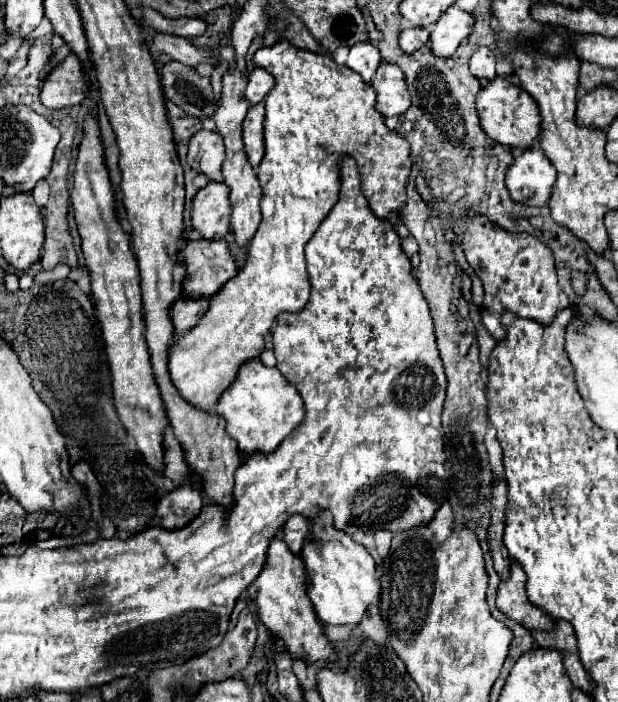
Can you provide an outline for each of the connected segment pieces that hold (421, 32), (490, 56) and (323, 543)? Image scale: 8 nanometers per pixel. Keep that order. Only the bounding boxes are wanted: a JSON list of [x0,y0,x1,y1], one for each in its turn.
[[399,28,429,52],[471,46,495,84],[281,512,381,626]]

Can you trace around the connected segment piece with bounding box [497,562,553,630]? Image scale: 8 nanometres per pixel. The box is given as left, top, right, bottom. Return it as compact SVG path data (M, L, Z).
M511 562L509 578L499 582L497 608L505 616L523 624L527 630L551 630L553 628L553 620L543 610L529 604L525 596L525 572L517 562Z

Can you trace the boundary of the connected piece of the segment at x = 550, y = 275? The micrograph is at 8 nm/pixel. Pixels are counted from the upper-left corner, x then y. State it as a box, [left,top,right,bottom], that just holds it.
[455,216,561,342]

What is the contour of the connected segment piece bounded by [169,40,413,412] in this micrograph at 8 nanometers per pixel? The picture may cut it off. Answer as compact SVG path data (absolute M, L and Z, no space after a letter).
M281 40L277 44L273 44L271 48L261 48L255 52L255 64L257 66L263 66L269 74L273 74L275 78L275 86L273 90L267 94L265 98L265 108L267 108L267 114L265 114L265 156L261 160L261 166L259 166L259 182L261 182L261 188L263 188L263 200L261 200L261 214L263 214L263 220L259 224L259 230L257 234L253 236L253 240L249 242L249 252L247 252L247 262L245 266L217 292L217 296L211 296L211 306L207 310L207 314L199 320L199 324L189 330L187 334L183 334L177 344L171 348L171 356L169 356L169 372L171 372L171 380L175 384L175 388L181 392L181 396L189 402L193 402L193 406L201 408L201 410L209 410L213 412L215 410L215 404L219 400L219 396L229 388L229 384L237 378L237 372L239 368L251 360L251 358L259 358L259 354L265 350L263 344L265 344L265 336L271 328L271 324L275 322L277 314L281 312L299 312L307 300L309 300L309 294L311 294L311 284L309 284L309 274L307 274L307 266L305 266L305 254L303 254L303 248L305 244L309 242L309 238L315 234L315 230L319 228L319 224L323 222L323 218L331 212L331 208L337 204L339 200L339 190L341 190L341 170L339 168L339 160L343 156L353 156L361 174L361 183L363 185L362 192L369 202L369 207L373 212L377 212L379 218L387 220L391 214L395 212L401 212L403 206L405 206L405 186L407 186L407 178L409 178L409 172L411 172L411 146L405 138L401 138L397 132L389 130L385 126L385 118L375 110L375 88L367 82L363 82L363 78L353 72L351 68L347 66L339 66L335 64L335 60L329 56L329 54L315 54L315 52L309 52L309 50L299 50L295 46L291 46L287 40Z

